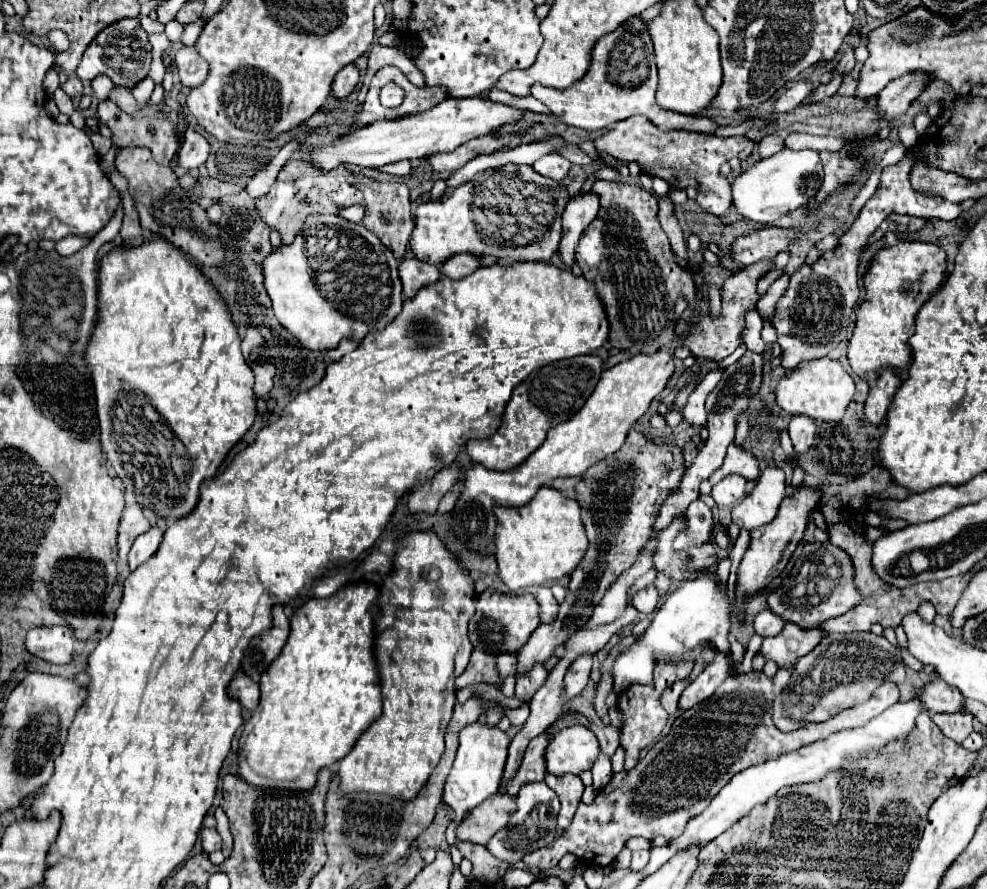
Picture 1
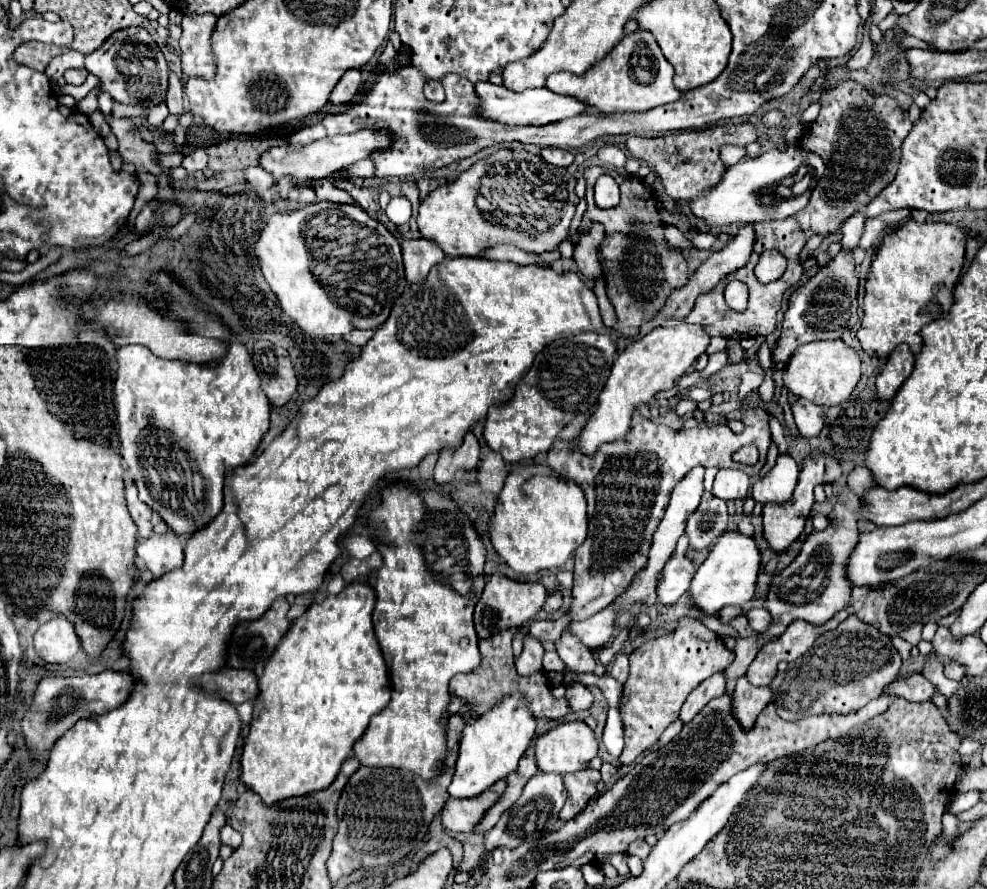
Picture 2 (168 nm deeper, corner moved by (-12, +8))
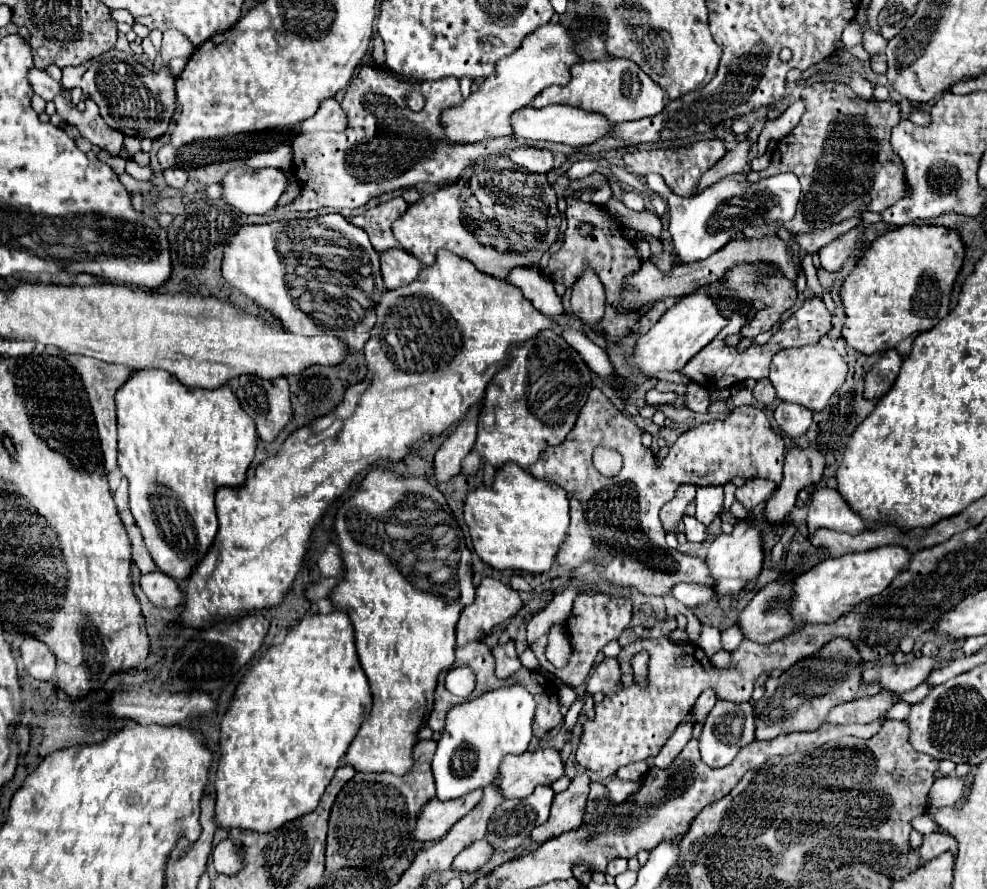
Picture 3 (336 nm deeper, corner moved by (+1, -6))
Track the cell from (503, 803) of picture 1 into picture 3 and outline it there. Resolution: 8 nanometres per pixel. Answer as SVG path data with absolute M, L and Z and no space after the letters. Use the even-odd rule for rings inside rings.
M473 790L469 796L461 796L457 800L429 800L417 816L417 824L413 830L413 838L421 842L435 842L441 840L449 828L469 814L481 800L483 790Z

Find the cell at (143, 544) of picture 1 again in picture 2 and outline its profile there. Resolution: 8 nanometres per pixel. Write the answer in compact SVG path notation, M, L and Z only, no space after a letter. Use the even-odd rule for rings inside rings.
M170 530L166 534L152 534L150 538L142 540L136 546L136 554L146 562L148 570L158 578L164 572L182 566L184 546L186 538Z

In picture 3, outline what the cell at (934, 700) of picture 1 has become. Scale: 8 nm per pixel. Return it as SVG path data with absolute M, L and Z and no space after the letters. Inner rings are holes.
M881 690L873 698L857 698L857 700L839 704L837 708L833 708L829 712L829 716L825 718L825 722L833 724L833 726L867 724L867 722L873 722L873 720L881 720L881 716L885 714L885 710L889 710L897 702L899 700L895 698L893 692Z

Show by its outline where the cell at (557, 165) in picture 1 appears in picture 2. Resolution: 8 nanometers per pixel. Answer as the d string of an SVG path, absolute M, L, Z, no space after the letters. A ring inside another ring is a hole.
M544 148L540 156L552 166L562 166L562 168L568 168L574 162L574 154L564 148Z

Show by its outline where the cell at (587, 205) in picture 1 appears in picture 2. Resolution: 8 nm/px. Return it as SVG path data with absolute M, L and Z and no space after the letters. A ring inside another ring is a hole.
M592 222L590 228L578 232L578 242L574 246L574 260L578 270L588 278L602 276L602 266L598 262L598 246L604 240L604 226Z

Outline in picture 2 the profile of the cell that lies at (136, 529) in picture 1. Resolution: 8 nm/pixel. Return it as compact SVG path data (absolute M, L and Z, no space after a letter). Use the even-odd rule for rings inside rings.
M128 480L126 484L126 502L128 502L128 510L130 510L130 516L138 528L138 540L144 540L152 534L152 510L148 504L144 504L140 498L138 498L138 492L136 492L136 486L132 480Z

